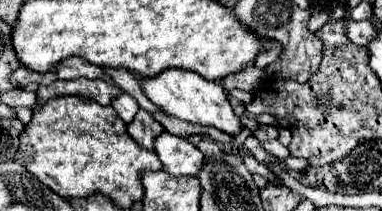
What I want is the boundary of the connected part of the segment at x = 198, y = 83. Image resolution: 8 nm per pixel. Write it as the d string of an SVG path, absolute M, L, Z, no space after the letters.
M170 69L158 77L140 79L140 85L144 87L144 93L148 95L148 99L170 117L178 117L178 119L184 119L188 123L210 125L210 127L216 127L216 129L228 133L230 137L240 135L240 131L244 129L240 117L234 113L234 109L228 101L226 91L222 89L222 85L218 81L206 81L204 77L200 77L192 71Z

